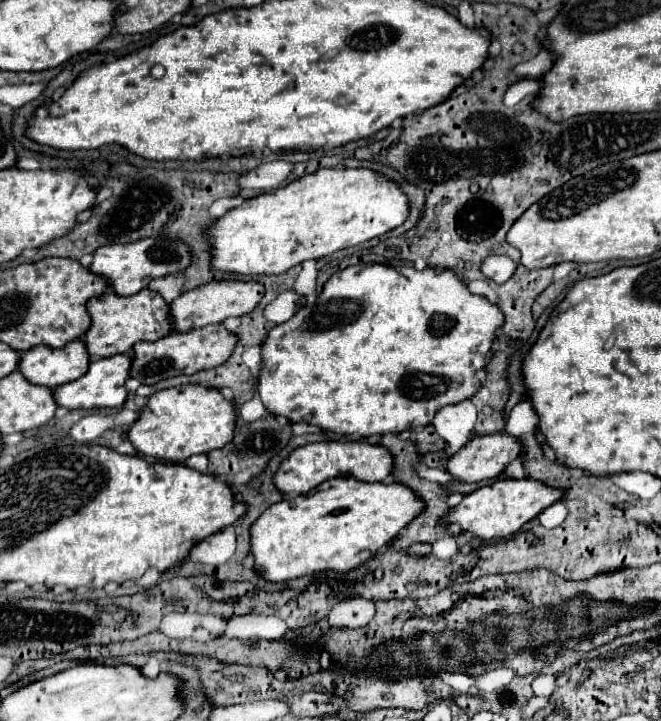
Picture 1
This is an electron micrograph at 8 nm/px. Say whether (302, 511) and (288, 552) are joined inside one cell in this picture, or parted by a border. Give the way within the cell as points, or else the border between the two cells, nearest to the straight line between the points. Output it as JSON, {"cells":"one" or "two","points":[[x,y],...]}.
{"cells":"one","points":[[284,549]]}

